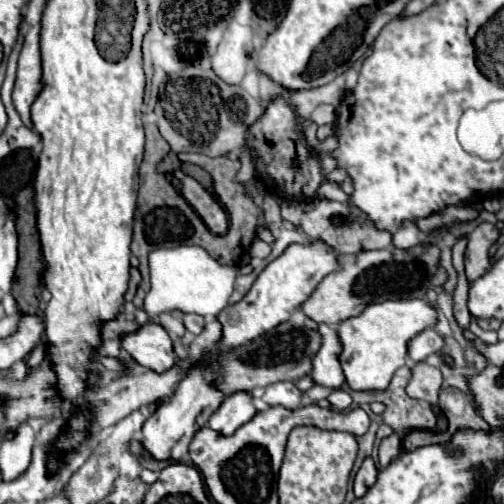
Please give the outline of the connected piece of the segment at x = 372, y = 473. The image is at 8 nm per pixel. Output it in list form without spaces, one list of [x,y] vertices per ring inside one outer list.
[[[368,457],[362,463],[360,471],[356,473],[356,479],[354,479],[354,495],[356,497],[362,497],[366,493],[366,487],[372,487],[376,483],[376,479],[378,479],[378,469],[376,469],[374,461]]]

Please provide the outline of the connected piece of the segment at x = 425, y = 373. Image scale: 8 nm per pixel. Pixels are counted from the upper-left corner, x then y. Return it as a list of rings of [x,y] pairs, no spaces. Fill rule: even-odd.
[[[422,361],[422,363],[416,363],[412,367],[412,377],[406,385],[406,393],[412,399],[424,399],[424,401],[434,405],[438,401],[440,383],[442,383],[440,369],[436,369],[436,367]]]

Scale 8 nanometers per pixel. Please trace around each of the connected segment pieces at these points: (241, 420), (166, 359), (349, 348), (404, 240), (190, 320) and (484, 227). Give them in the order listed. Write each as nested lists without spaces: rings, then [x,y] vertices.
[[[236,391],[222,401],[220,409],[216,409],[208,425],[222,435],[232,435],[240,425],[250,421],[256,413],[258,409],[252,403],[252,395],[248,391]]]
[[[148,321],[138,331],[126,333],[122,337],[122,347],[142,367],[148,367],[158,373],[168,371],[176,363],[172,339],[166,329],[156,321]]]
[[[424,299],[412,301],[384,301],[368,305],[364,313],[350,317],[338,325],[342,351],[338,355],[346,383],[352,391],[384,391],[392,375],[406,363],[408,341],[426,327],[436,323],[436,311]]]
[[[404,221],[402,227],[394,233],[394,245],[400,249],[410,249],[418,243],[418,227],[412,221]]]
[[[188,313],[188,315],[184,315],[184,325],[186,325],[186,329],[188,329],[192,335],[198,335],[198,333],[202,331],[202,327],[204,327],[204,317]]]
[[[480,223],[468,235],[468,249],[466,249],[466,277],[472,283],[480,275],[484,275],[490,267],[488,249],[498,239],[498,229],[492,223]]]

